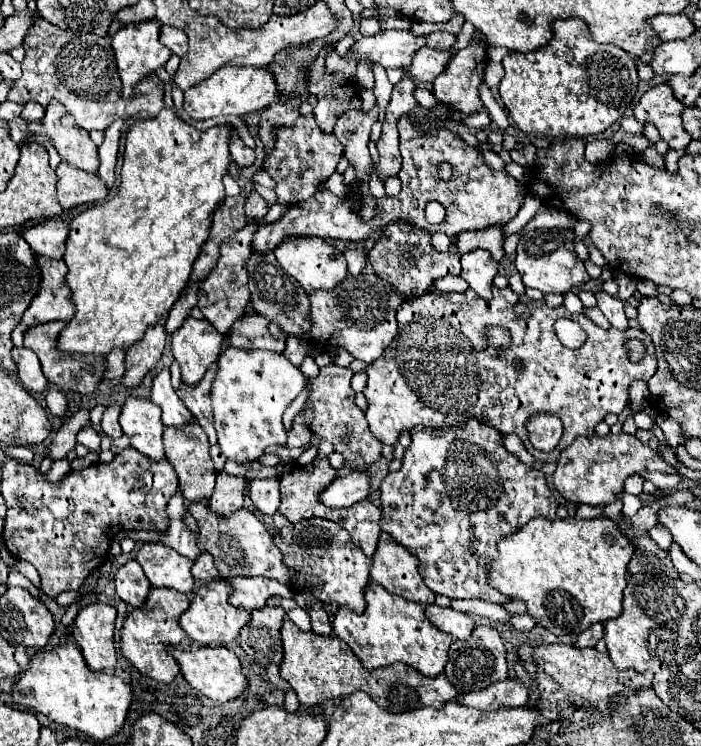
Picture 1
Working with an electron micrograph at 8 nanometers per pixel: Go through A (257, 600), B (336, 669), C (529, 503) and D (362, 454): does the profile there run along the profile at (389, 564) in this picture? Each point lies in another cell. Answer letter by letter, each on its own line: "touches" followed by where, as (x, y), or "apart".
A: apart
B: apart
C: touches (414, 555)
D: apart

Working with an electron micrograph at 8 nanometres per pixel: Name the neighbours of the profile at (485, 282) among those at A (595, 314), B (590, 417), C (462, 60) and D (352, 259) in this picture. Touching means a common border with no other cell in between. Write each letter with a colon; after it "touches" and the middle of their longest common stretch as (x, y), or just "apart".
A: apart
B: touches (481, 296)
C: apart
D: apart

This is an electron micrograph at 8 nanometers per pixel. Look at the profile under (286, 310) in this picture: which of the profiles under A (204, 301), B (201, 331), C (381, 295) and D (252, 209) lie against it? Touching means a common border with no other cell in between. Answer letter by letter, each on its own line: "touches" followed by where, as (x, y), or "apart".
A: touches (248, 278)
B: apart
C: touches (307, 315)
D: apart

